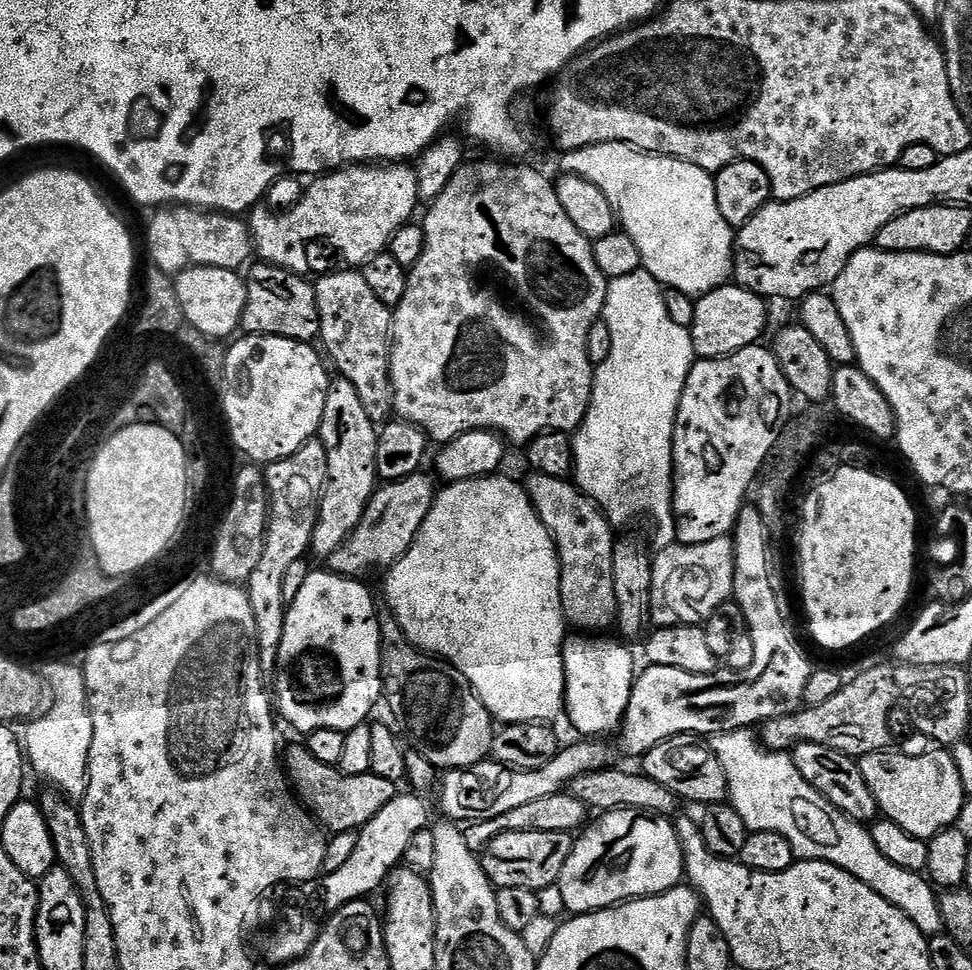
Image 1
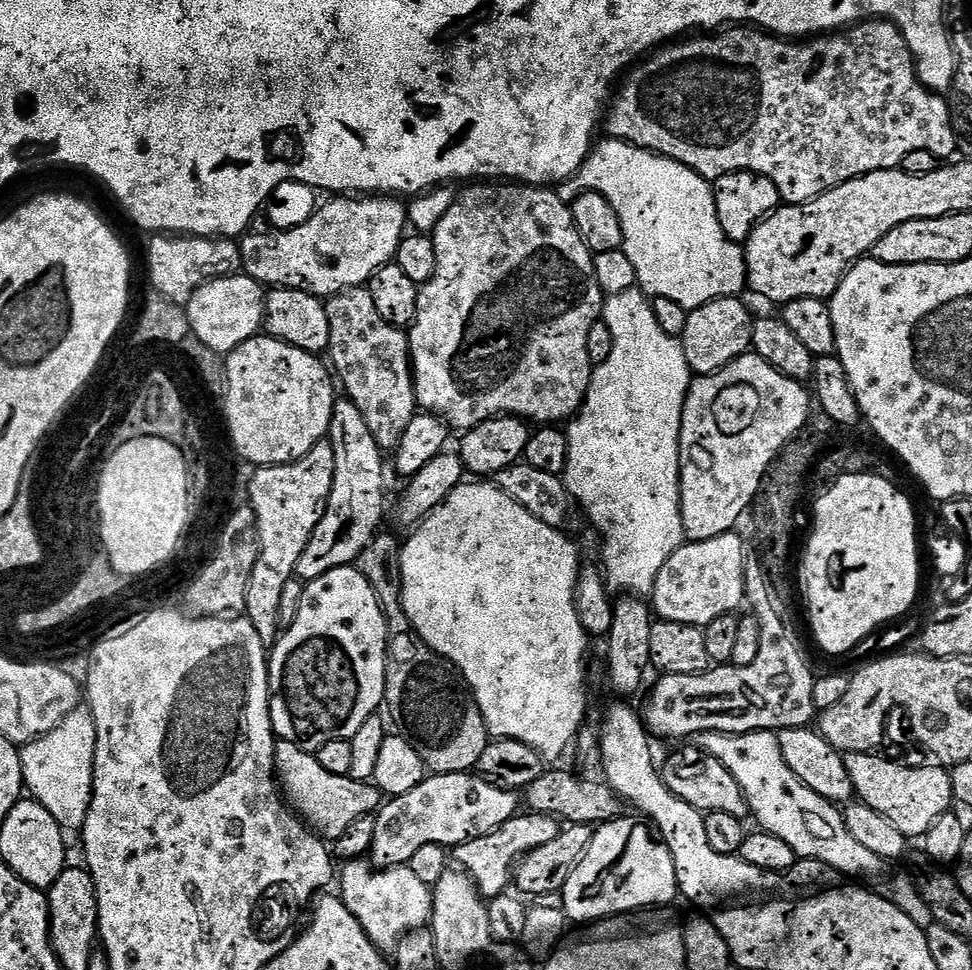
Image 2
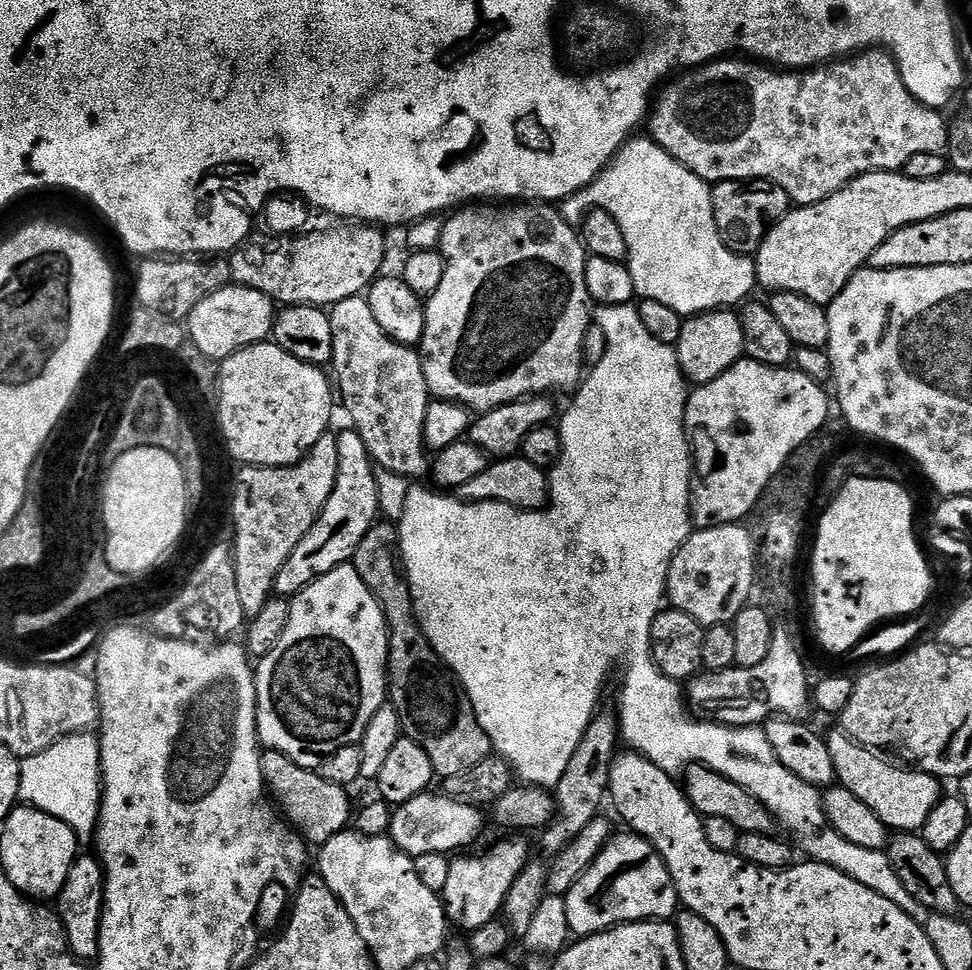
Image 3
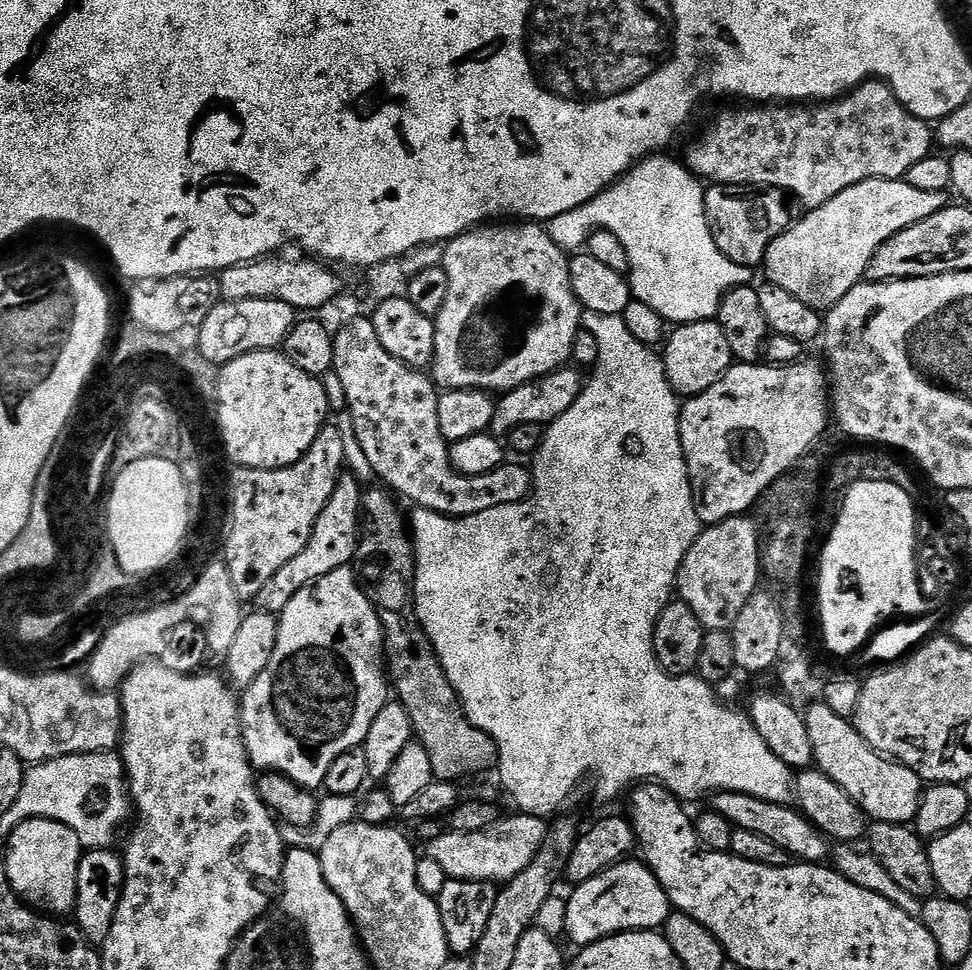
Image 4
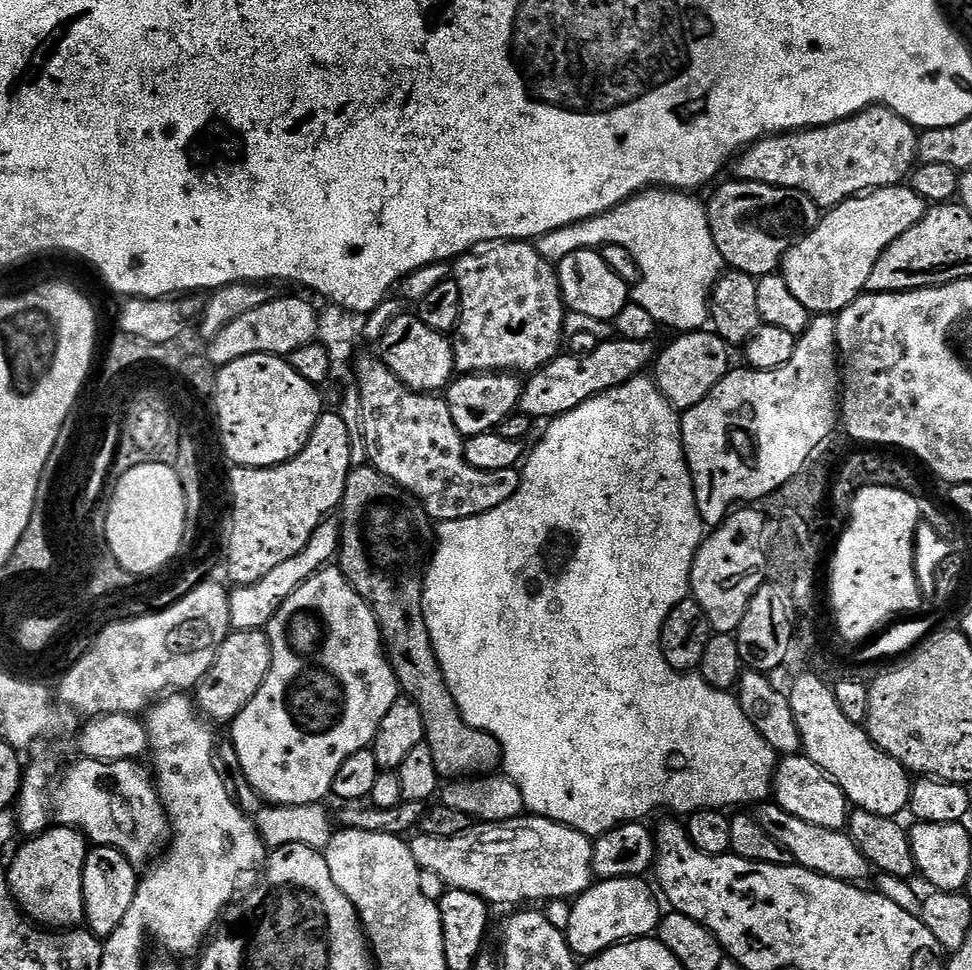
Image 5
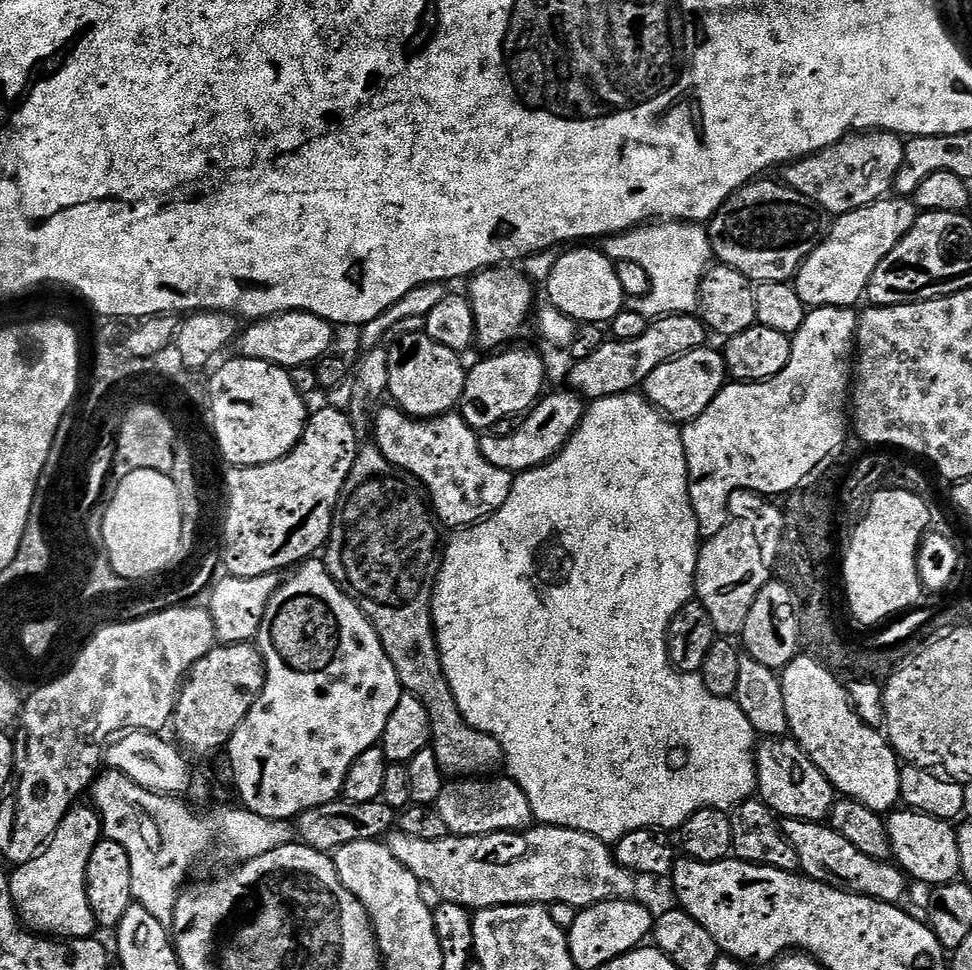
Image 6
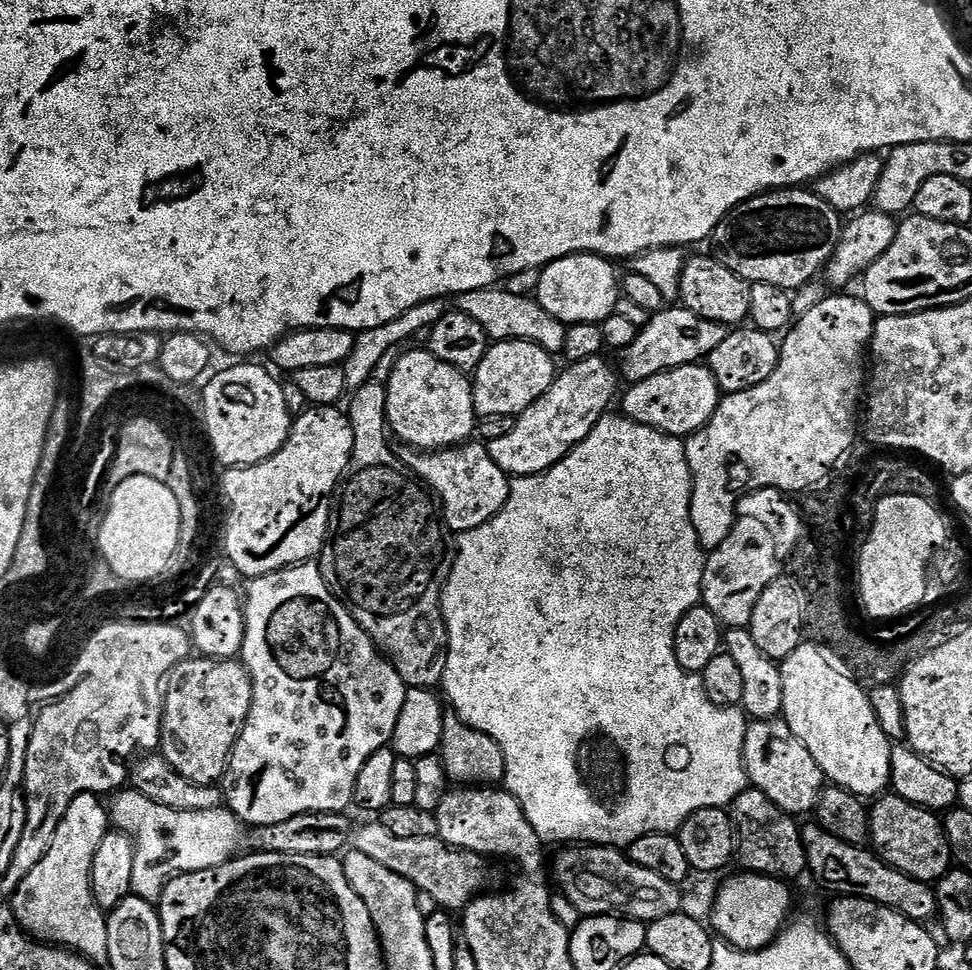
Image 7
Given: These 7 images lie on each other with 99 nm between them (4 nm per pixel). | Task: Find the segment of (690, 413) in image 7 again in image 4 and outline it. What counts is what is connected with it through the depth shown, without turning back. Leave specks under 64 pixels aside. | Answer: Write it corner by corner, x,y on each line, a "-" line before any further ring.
717,319
673,327
663,345
662,359
666,378
680,398
691,398
710,390
710,386
722,379
734,363
730,342
726,342
726,334

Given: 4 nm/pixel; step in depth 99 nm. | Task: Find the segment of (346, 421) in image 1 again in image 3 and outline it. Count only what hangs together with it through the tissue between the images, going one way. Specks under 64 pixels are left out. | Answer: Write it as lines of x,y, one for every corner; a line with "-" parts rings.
355,430
347,431
341,431
336,437
338,472
334,478
334,490
314,526
310,526
306,538
298,542
286,566
278,570
275,591
277,597
294,597
322,574
330,574
330,570
334,570
339,564
349,563
355,557
362,538
366,538
372,525
377,523
376,511
380,508
380,488
376,485
377,473
374,471
372,457
369,456
359,434

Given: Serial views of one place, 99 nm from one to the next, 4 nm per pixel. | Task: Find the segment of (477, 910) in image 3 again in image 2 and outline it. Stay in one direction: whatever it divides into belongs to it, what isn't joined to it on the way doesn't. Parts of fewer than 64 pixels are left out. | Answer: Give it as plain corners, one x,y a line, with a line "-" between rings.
525,811
510,817
506,822
502,822
494,831
468,840
464,844
459,844
454,848
456,860
461,869
468,873
480,895
485,898
505,895
507,886
513,879
514,861
529,852
532,848
546,846
546,842
554,842
558,838
562,824
555,816
546,816
537,812

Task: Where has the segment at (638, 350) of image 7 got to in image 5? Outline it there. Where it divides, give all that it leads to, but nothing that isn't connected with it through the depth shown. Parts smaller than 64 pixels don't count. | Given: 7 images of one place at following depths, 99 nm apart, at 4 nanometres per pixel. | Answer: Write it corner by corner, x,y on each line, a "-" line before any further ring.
619,338
605,339
590,354
570,356
561,354
556,356
546,366
542,366
537,372
531,373
523,381
520,389
519,411
525,416
531,416
533,421
551,421
557,416
566,414
582,402
602,394
606,390
614,390
626,382
630,382
635,376
641,375
644,368
653,363
653,345
647,340
642,342
630,342

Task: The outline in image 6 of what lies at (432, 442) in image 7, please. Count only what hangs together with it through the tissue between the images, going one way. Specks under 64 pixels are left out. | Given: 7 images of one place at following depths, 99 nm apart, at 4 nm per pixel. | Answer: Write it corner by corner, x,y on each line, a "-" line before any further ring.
423,330
408,332
396,345
388,348
389,354
389,384
387,395
392,395
391,403
400,408
408,416
417,418
431,418
451,413
457,407
462,398
464,389
464,377
466,375
466,364
463,364
461,353
441,346
434,342

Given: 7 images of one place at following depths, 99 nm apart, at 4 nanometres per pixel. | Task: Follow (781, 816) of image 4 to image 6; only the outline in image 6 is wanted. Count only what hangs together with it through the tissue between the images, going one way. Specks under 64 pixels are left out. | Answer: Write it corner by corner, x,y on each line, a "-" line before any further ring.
785,819
782,825
784,833
788,835
790,846
798,850
798,862
803,875
809,876
811,880
829,884
831,888
840,888
844,892
869,896
887,904
901,903
900,899
903,898
908,884
910,885
910,880
895,863
875,860
867,854
862,854
862,850
850,846
843,834
829,828
827,823

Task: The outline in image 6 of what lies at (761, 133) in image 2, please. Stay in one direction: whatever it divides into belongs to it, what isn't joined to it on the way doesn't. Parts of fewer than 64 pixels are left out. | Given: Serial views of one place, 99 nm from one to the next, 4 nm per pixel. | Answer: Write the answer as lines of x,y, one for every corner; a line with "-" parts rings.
852,132
834,146
803,160
793,160
783,169
782,180
789,188
806,194
819,208
837,217
885,199
893,191
898,170
902,168
903,153
904,140
895,132

